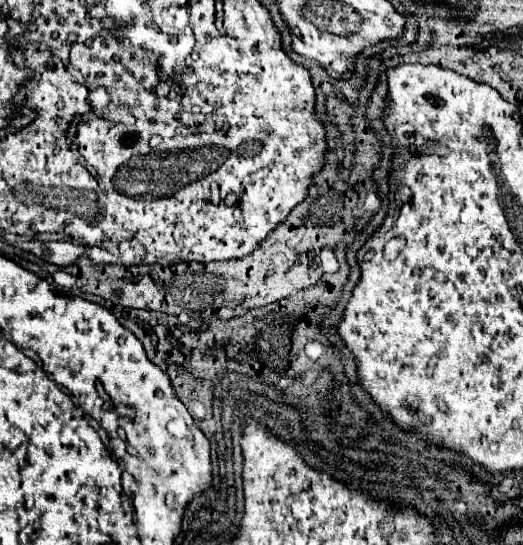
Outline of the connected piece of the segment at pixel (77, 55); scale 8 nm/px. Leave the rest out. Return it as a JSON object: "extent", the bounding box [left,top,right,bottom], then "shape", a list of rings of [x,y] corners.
{"extent":[69,40,97,76],"shape":[[[77,40],[70,46],[69,62],[84,76],[87,76],[90,67],[97,61],[94,61],[90,48],[84,42]]]}

